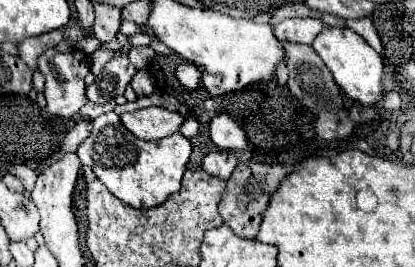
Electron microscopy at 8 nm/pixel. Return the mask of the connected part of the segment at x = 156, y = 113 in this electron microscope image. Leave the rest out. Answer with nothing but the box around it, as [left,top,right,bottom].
[120,106,186,140]

